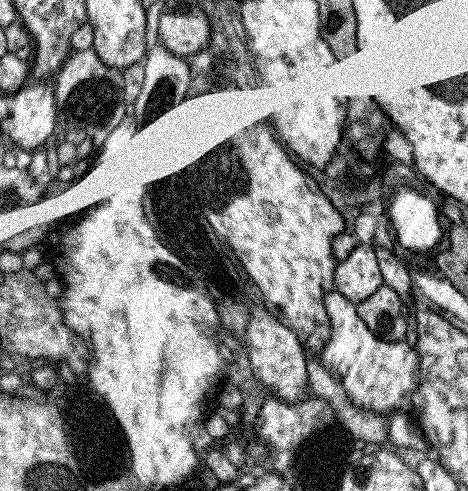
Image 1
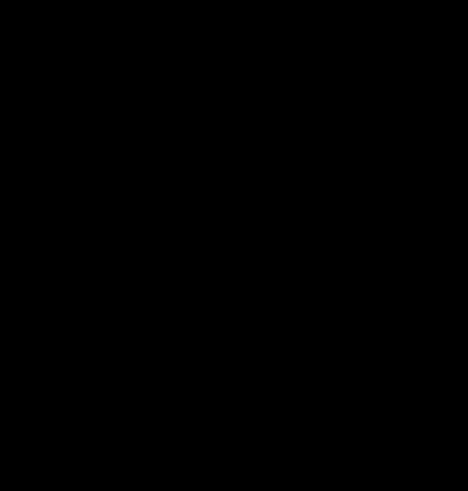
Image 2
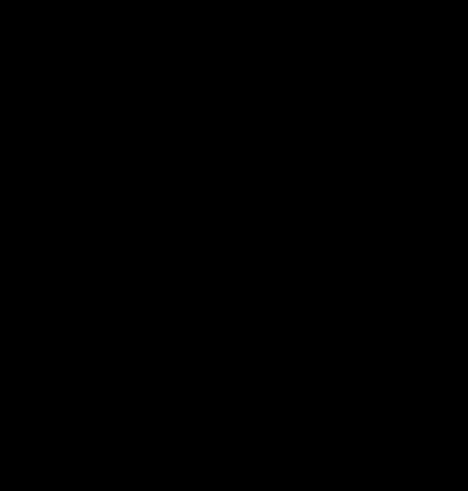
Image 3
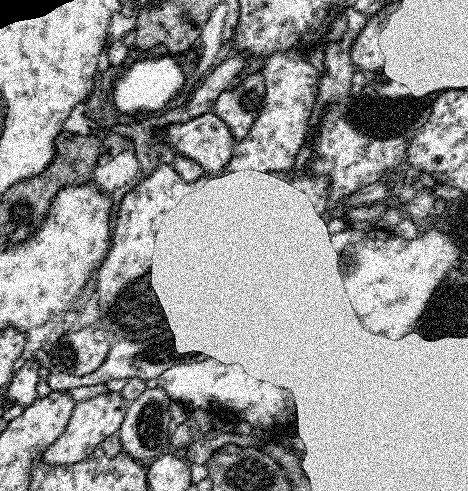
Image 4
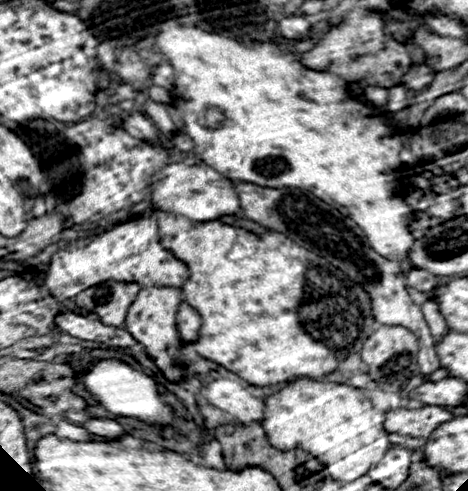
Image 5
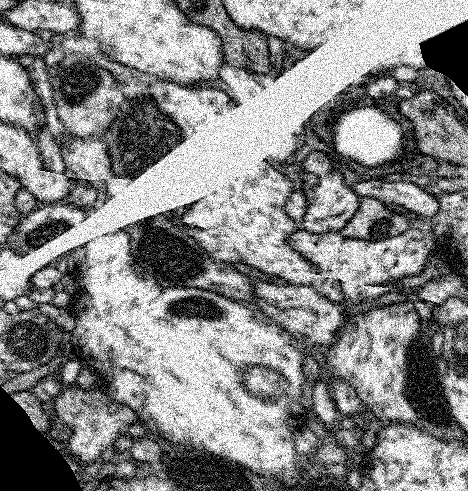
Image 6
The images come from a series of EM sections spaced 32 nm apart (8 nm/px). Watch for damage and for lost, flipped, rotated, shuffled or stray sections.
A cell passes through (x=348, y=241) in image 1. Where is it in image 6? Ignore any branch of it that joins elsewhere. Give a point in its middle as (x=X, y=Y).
(x=297, y=205)

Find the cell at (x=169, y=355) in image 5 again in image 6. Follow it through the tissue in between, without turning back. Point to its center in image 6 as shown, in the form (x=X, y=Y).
(x=332, y=207)

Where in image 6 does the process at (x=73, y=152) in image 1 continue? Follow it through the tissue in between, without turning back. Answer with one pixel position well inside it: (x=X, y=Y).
(x=47, y=278)

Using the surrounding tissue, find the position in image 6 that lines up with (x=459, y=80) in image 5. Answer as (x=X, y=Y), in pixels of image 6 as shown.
(x=11, y=378)

